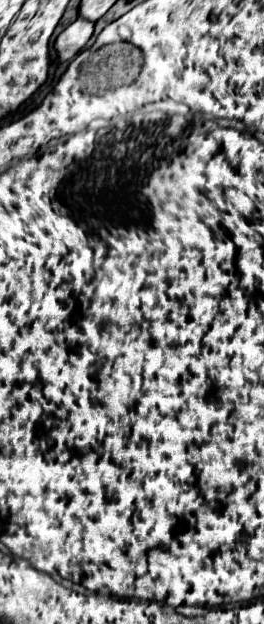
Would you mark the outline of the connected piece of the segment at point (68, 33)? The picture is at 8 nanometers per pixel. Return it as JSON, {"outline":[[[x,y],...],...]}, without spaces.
{"outline":[[[81,16],[73,24],[69,24],[55,40],[59,60],[61,62],[71,60],[75,54],[79,54],[83,50],[83,46],[89,42],[89,38],[93,36],[93,28],[95,28],[95,24]]]}

